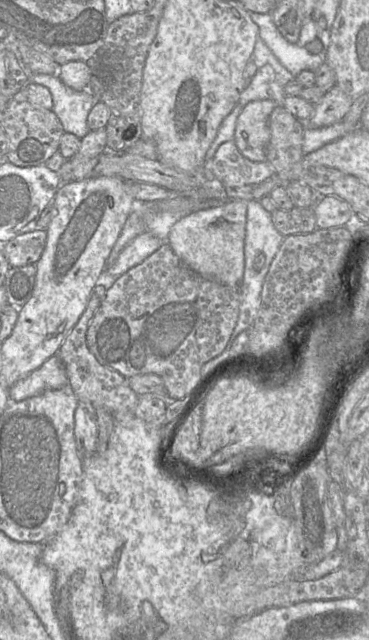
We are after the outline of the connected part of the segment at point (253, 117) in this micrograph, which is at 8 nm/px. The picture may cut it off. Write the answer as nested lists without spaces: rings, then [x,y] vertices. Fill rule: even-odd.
[[[254,100],[245,105],[237,118],[234,141],[240,153],[251,161],[266,161],[269,117],[275,107],[273,100]]]

